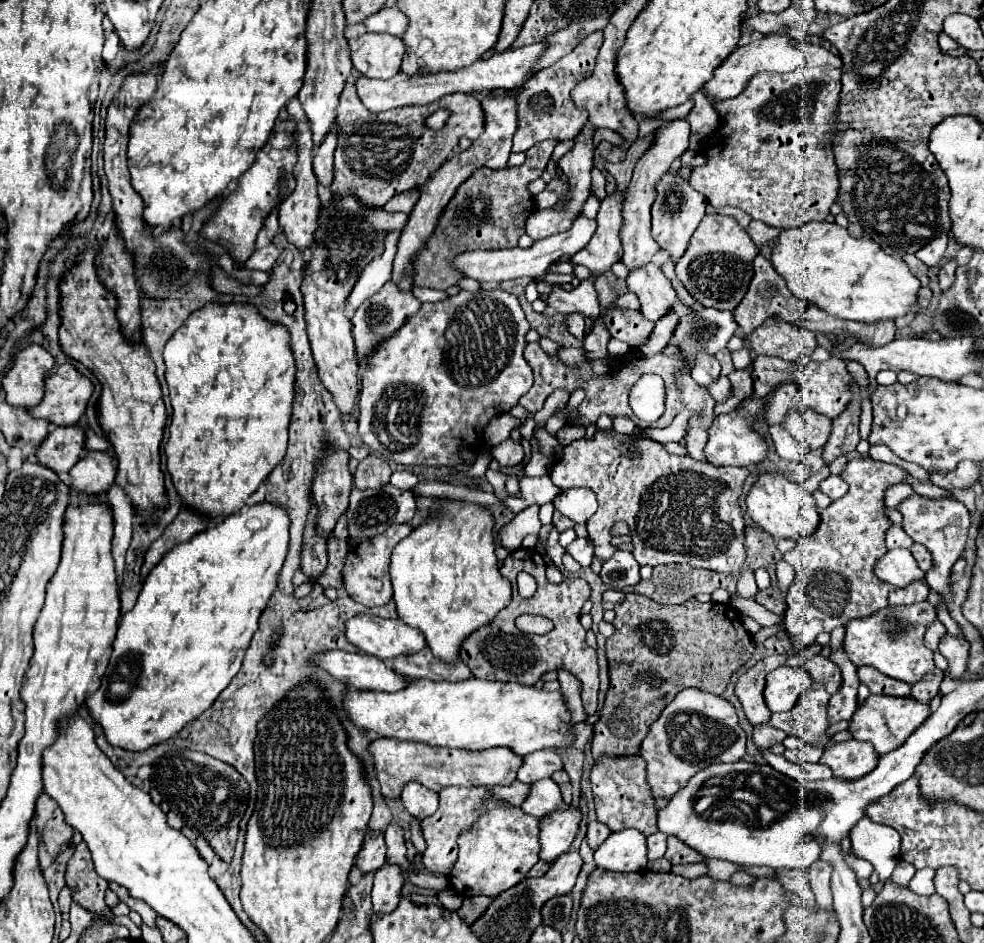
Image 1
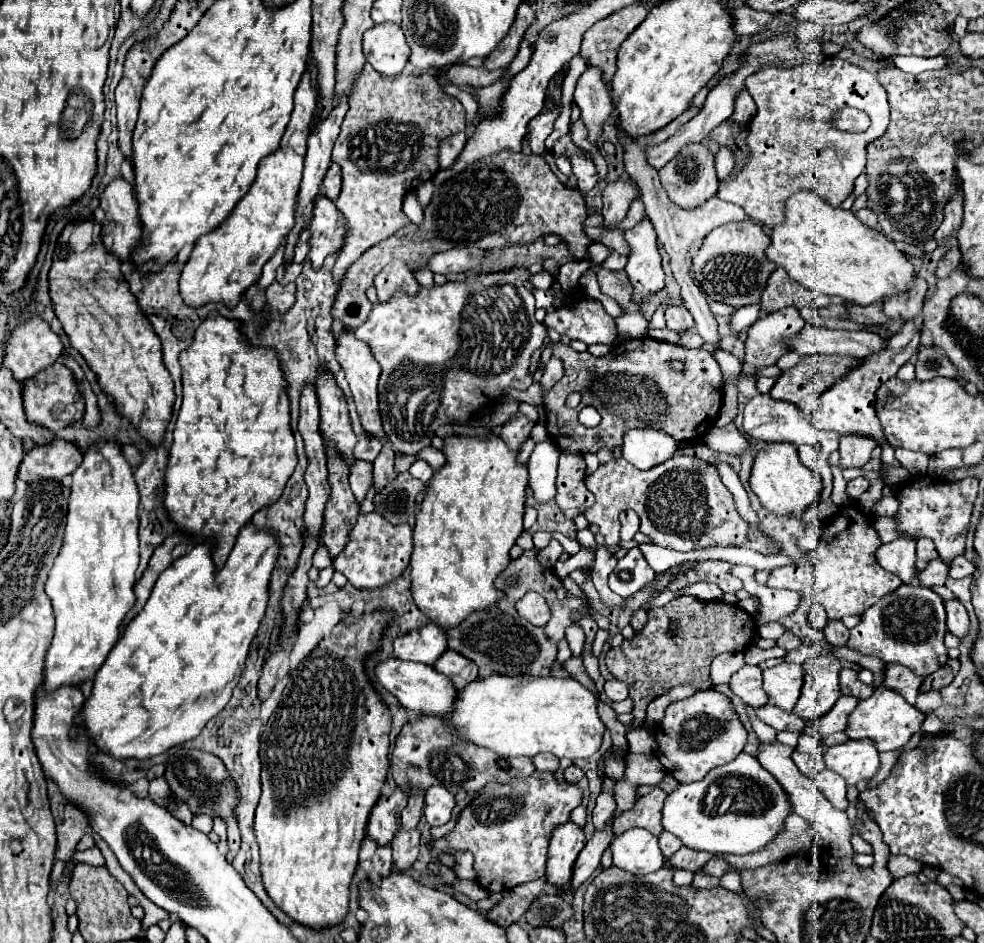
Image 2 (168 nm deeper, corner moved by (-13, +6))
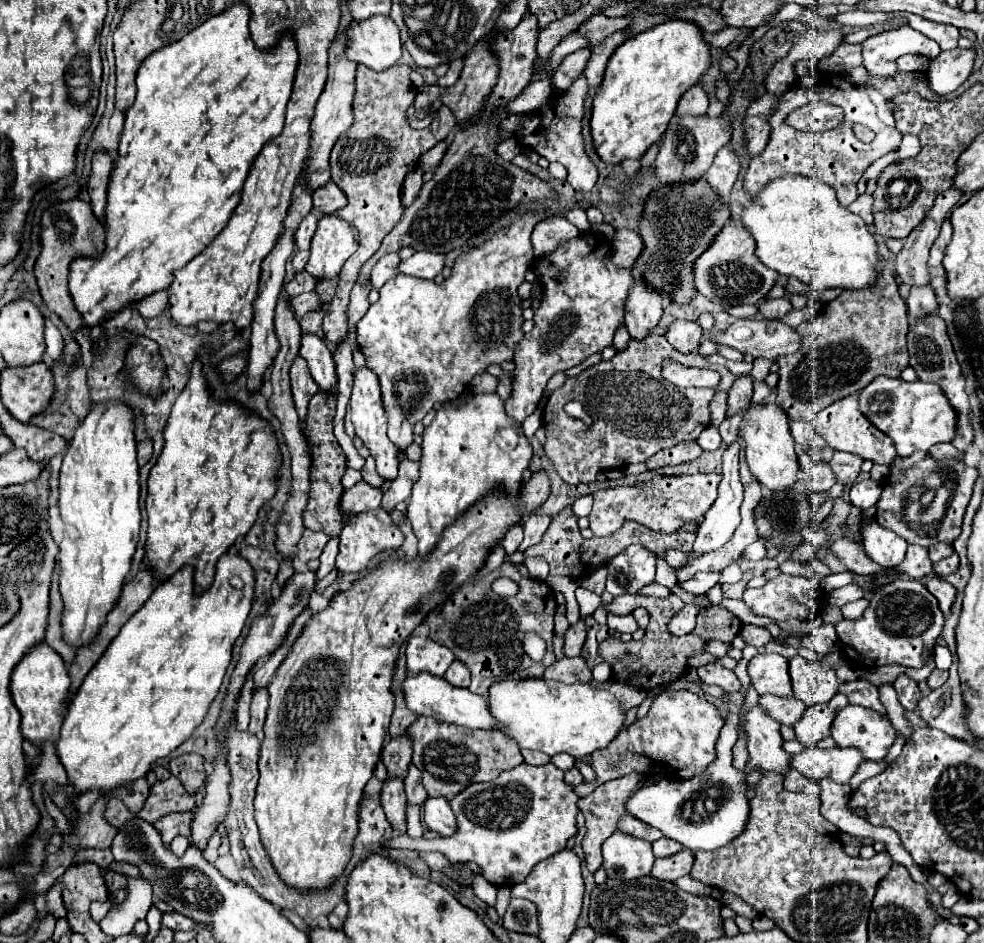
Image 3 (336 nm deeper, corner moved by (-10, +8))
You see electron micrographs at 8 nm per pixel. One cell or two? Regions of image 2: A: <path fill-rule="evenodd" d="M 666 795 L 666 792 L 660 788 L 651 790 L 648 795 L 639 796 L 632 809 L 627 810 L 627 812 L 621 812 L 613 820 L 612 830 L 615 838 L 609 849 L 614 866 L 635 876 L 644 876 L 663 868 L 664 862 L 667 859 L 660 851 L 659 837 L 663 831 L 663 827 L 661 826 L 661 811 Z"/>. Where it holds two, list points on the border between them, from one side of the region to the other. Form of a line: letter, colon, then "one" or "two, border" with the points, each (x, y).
A: two, border (615, 835), (631, 827), (644, 827), (658, 837)

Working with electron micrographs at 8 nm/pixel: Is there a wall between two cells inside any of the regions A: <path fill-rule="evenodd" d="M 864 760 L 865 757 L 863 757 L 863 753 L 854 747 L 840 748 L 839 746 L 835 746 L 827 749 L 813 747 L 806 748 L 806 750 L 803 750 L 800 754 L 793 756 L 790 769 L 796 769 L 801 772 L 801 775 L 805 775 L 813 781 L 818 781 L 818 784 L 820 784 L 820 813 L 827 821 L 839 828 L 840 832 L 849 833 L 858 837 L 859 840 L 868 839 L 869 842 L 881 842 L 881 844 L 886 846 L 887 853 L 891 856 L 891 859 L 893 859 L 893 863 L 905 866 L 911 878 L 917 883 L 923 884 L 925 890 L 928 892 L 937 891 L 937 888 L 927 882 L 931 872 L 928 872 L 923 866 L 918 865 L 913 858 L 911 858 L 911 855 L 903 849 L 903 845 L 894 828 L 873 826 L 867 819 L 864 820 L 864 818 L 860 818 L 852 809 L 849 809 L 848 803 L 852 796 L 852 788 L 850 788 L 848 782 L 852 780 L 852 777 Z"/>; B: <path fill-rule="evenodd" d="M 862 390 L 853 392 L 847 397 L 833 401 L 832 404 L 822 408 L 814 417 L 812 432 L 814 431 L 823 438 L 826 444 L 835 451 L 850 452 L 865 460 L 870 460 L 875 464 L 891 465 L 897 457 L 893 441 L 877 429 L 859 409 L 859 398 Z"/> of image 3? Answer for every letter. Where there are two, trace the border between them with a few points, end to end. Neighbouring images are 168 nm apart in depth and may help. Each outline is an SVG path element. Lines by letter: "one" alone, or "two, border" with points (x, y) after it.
A: two, border (818, 781), (825, 777), (831, 777), (839, 783), (847, 784)
B: one

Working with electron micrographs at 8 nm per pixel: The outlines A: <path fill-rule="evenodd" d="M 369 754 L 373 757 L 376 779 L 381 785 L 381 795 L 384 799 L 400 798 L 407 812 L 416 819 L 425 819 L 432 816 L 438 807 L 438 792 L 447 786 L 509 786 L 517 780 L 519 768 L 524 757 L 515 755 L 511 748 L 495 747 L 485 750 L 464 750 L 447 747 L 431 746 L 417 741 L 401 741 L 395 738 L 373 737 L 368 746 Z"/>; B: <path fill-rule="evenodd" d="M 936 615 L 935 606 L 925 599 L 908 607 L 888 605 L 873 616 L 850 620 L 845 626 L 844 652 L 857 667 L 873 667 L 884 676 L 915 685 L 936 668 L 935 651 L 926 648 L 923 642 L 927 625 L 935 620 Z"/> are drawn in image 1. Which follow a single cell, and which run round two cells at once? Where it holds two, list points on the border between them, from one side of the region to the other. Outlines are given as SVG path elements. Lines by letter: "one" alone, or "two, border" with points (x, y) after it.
A: two, border (437, 793), (418, 781), (411, 779), (402, 788), (400, 797)
B: one

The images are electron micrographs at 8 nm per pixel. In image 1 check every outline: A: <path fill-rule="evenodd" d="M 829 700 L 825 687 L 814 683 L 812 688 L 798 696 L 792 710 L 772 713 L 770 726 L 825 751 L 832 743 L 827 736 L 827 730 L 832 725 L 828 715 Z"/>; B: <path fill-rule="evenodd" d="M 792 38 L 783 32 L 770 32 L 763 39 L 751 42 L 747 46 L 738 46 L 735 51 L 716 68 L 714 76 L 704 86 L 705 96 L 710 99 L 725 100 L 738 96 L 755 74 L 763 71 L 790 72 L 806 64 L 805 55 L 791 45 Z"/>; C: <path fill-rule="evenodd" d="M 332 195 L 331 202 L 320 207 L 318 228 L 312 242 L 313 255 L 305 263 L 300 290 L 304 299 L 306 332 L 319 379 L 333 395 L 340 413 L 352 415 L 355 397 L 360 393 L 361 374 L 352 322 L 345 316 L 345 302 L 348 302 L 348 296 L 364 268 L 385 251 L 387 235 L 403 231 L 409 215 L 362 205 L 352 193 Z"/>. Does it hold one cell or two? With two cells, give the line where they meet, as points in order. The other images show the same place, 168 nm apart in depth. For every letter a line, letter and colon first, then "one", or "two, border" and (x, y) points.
A: one
B: one
C: one

